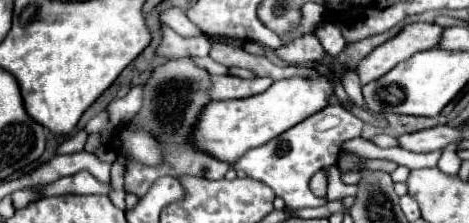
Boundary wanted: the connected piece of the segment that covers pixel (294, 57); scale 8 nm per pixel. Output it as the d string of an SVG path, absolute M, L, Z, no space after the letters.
M309 31L305 35L293 37L291 41L283 43L279 49L275 49L277 57L289 65L305 65L305 63L317 63L327 53L315 35L315 31Z

